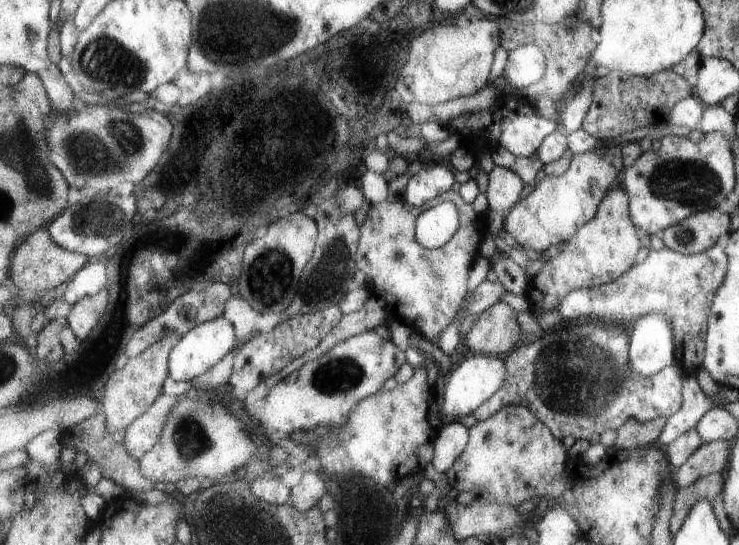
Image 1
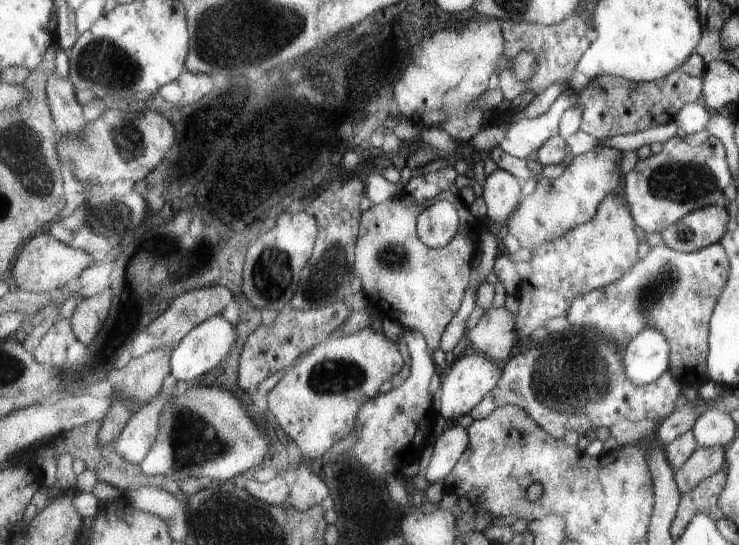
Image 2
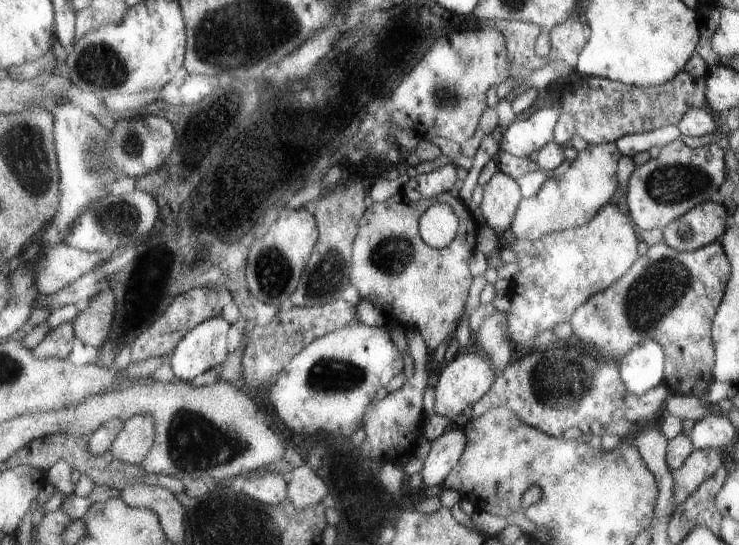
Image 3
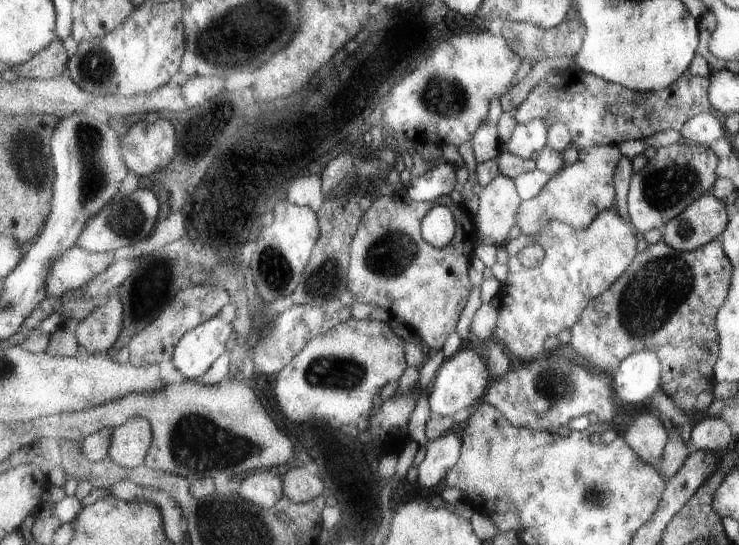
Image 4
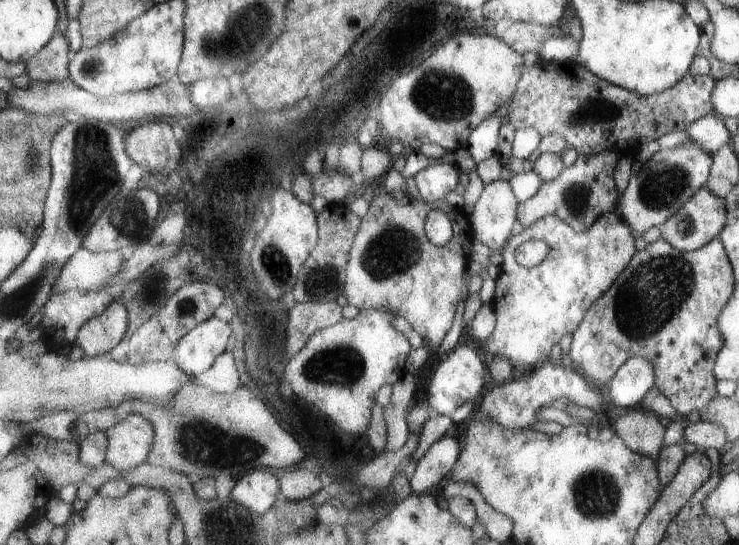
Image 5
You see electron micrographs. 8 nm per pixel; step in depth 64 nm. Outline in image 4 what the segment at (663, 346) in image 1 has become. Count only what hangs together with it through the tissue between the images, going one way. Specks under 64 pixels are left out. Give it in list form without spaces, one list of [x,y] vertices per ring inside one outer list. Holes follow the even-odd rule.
[[[653,352],[631,354],[617,366],[611,376],[611,386],[615,394],[615,404],[637,406],[645,402],[657,388],[661,378],[661,362]]]

